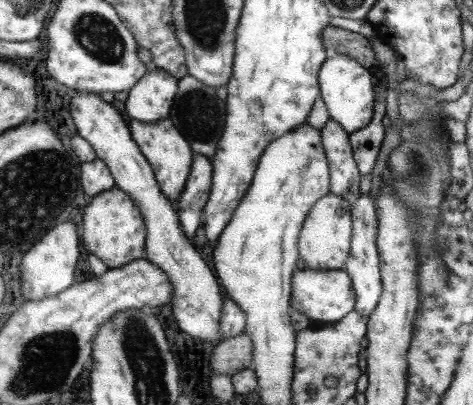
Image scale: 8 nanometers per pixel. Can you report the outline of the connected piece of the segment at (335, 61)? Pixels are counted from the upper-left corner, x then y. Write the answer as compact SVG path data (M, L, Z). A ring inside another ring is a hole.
M331 53L320 71L320 88L323 89L321 100L330 118L343 125L350 134L370 124L374 106L374 82L372 74L354 57Z

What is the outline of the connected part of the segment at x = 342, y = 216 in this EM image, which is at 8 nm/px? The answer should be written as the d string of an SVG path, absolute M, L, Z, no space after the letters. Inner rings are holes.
M329 193L311 209L299 236L299 257L303 259L305 268L314 271L344 269L351 257L351 234L354 230L351 206L343 197Z

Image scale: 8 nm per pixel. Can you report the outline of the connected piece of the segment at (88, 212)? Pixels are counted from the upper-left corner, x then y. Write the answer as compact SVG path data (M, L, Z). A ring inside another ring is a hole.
M118 187L89 200L82 219L82 242L89 254L97 256L108 269L122 268L132 260L144 259L147 222L132 197Z

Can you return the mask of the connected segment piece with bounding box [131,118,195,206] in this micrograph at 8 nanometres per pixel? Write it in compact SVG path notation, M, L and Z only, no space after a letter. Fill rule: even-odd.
M170 118L152 122L152 124L146 124L140 122L140 120L132 120L131 129L132 136L135 136L138 141L143 155L147 157L151 167L155 169L155 176L158 178L159 187L162 189L164 196L167 196L175 206L180 196L183 195L184 187L190 179L191 166L195 156L191 143L176 128Z

